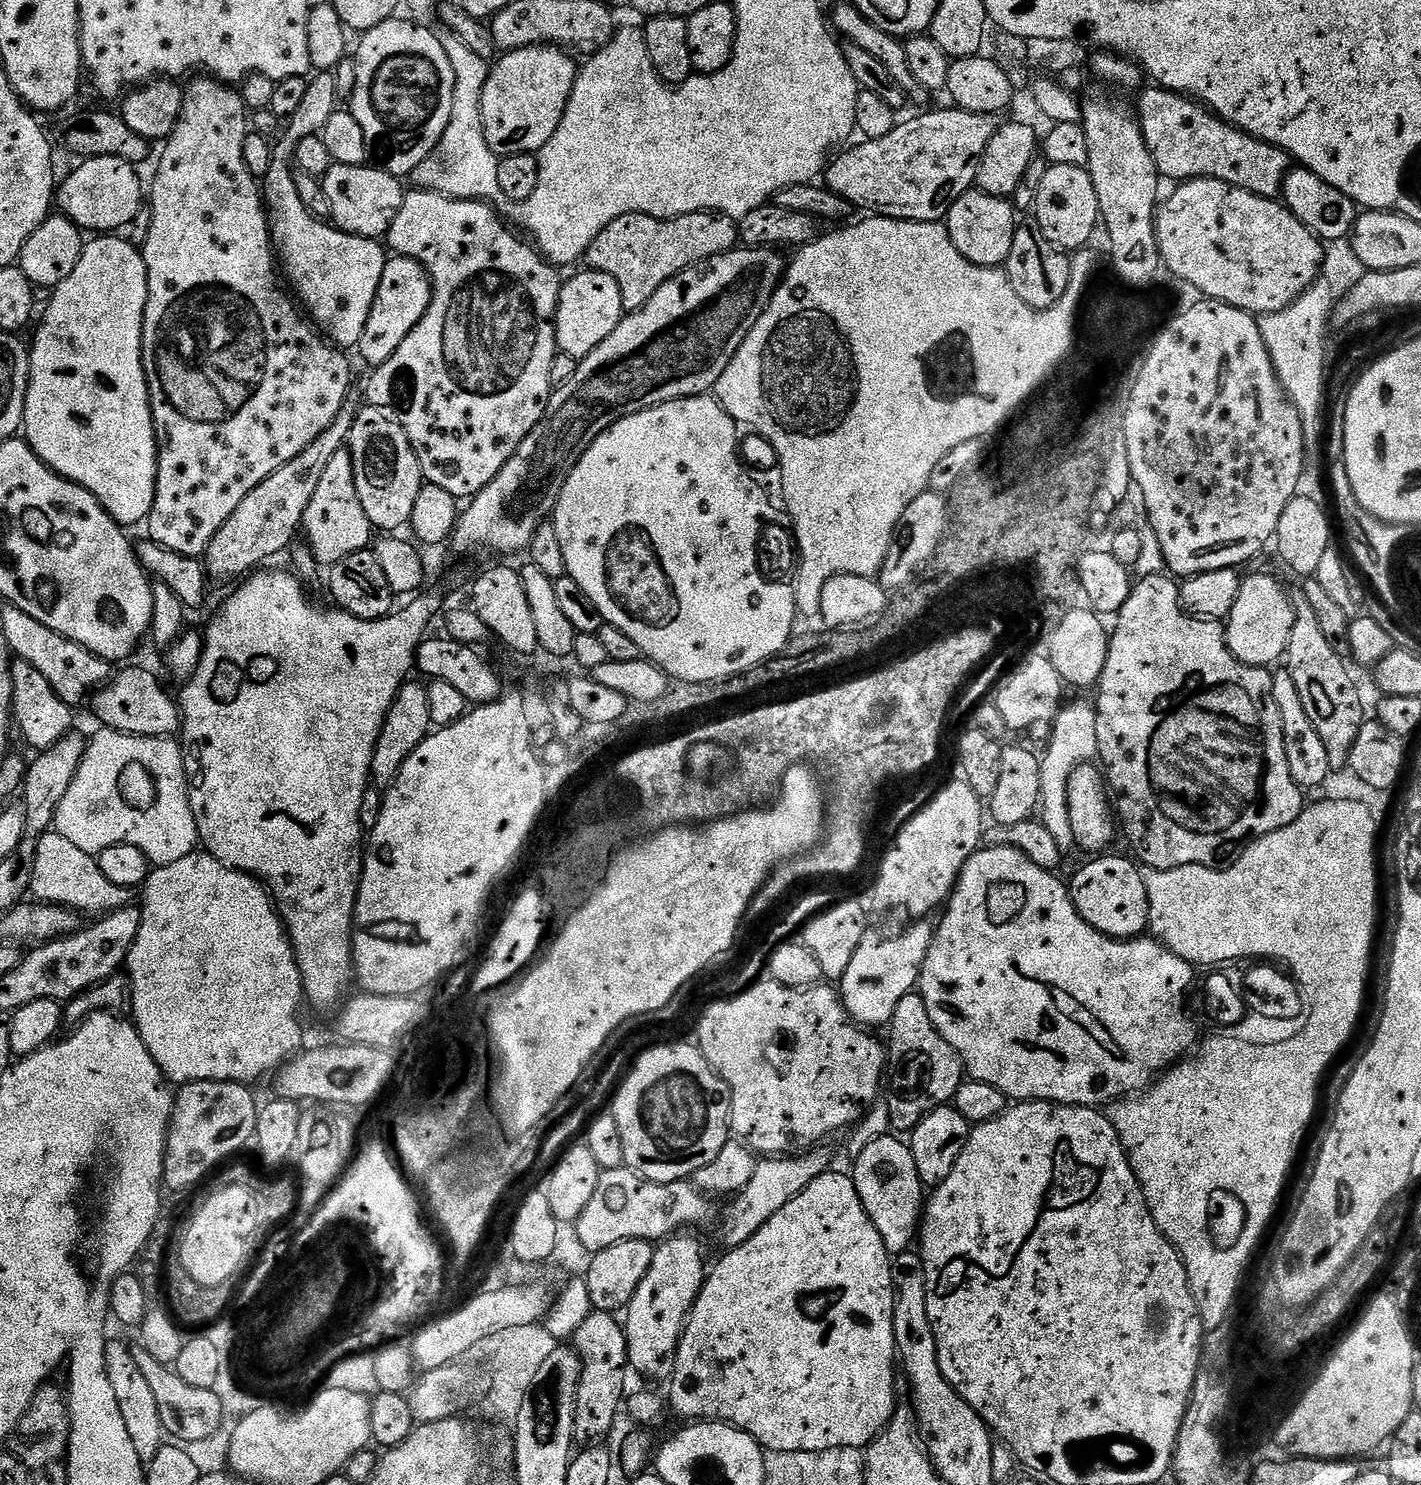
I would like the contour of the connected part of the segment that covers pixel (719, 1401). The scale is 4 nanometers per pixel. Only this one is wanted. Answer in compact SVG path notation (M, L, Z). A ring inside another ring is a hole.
M829 1170L829 1171L826 1171L826 1172L824 1172L824 1173L823 1173L823 1174L821 1174L821 1175L820 1175L820 1176L819 1176L819 1177L818 1177L818 1178L814 1178L814 1182L810 1182L810 1186L806 1186L806 1190L802 1190L802 1194L798 1194L798 1195L797 1195L797 1196L795 1196L795 1197L794 1197L794 1198L793 1198L793 1199L792 1199L792 1200L791 1200L791 1201L790 1201L790 1202L786 1202L786 1206L782 1206L782 1210L778 1210L778 1214L774 1214L774 1218L770 1218L770 1222L766 1222L766 1226L762 1226L762 1230L758 1230L758 1234L754 1234L754 1235L753 1235L753 1236L751 1236L751 1238L750 1238L750 1239L749 1239L749 1240L748 1240L748 1241L747 1241L747 1242L746 1242L746 1243L744 1243L744 1244L743 1244L743 1245L742 1245L742 1246L738 1246L738 1247L737 1247L737 1248L733 1248L733 1249L731 1249L731 1250L728 1250L728 1251L725 1251L725 1252L724 1252L724 1253L723 1253L723 1255L724 1255L724 1257L722 1257L722 1258L721 1258L721 1260L720 1260L720 1261L718 1261L718 1262L717 1262L717 1264L716 1264L716 1265L714 1265L714 1266L713 1266L713 1268L712 1268L712 1265L711 1265L711 1268L710 1268L710 1271L709 1271L709 1272L708 1272L708 1273L707 1273L707 1276L706 1276L706 1279L705 1279L705 1282L704 1282L704 1285L703 1285L703 1286L702 1286L702 1290L701 1290L701 1291L700 1291L700 1293L699 1293L699 1294L698 1294L698 1298L697 1298L697 1299L696 1299L696 1301L695 1301L695 1302L694 1302L694 1306L693 1306L693 1307L692 1307L692 1312L691 1312L691 1313L690 1313L690 1315L688 1315L688 1325L687 1325L687 1326L686 1326L686 1327L685 1327L685 1328L684 1328L684 1337L682 1337L682 1339L680 1339L680 1345L679 1345L679 1346L678 1346L678 1354L677 1354L677 1355L676 1355L676 1365L675 1365L675 1366L674 1366L674 1370L673 1370L673 1371L672 1371L672 1374L671 1374L671 1377L670 1377L670 1385L671 1385L671 1384L672 1384L672 1389L670 1389L670 1390L669 1390L669 1392L668 1392L668 1396L667 1396L667 1395L666 1395L666 1400L667 1400L667 1403L668 1403L668 1404L669 1404L669 1405L670 1405L670 1408L671 1408L671 1411L672 1411L672 1408L673 1408L673 1410L674 1410L674 1411L676 1411L676 1412L677 1412L677 1414L678 1414L678 1415L680 1415L680 1416L685 1416L685 1418L686 1418L686 1419L685 1419L685 1421L688 1421L688 1422L719 1422L719 1423L722 1423L722 1424L728 1424L728 1425L730 1425L730 1427L731 1427L731 1428L737 1428L737 1429L738 1429L738 1430L742 1430L742 1431L743 1431L743 1432L745 1432L745 1433L746 1433L746 1434L750 1434L750 1435L751 1435L751 1436L752 1436L752 1437L754 1437L754 1439L756 1439L756 1440L757 1440L757 1441L758 1441L758 1442L759 1442L759 1443L760 1443L760 1446L761 1446L761 1448L763 1448L763 1449L765 1449L765 1450L767 1450L767 1451L769 1451L769 1452L772 1452L772 1451L822 1451L822 1450L831 1450L831 1449L833 1449L833 1448L835 1448L835 1447L856 1447L856 1448L859 1448L859 1449L863 1449L863 1450L864 1450L864 1449L867 1449L867 1447L868 1447L868 1445L869 1445L869 1444L871 1444L871 1443L872 1443L872 1441L873 1441L873 1440L875 1440L875 1439L876 1439L876 1437L877 1437L877 1436L879 1436L879 1435L880 1435L880 1433L881 1433L881 1432L883 1432L883 1430L884 1430L884 1427L886 1427L886 1426L887 1426L887 1424L888 1424L888 1423L890 1423L890 1421L892 1421L892 1415L893 1415L893 1414L894 1414L894 1413L896 1413L896 1410L897 1410L897 1407L898 1407L898 1401L896 1401L896 1372L897 1372L897 1376L898 1376L898 1357L897 1357L897 1353L896 1353L896 1346L895 1346L895 1340L894 1340L894 1298L895 1298L895 1294L894 1294L894 1286L893 1286L893 1285L892 1285L892 1284L891 1284L891 1264L892 1264L892 1259L893 1259L893 1257L892 1257L892 1256L891 1256L891 1255L890 1255L890 1253L889 1253L889 1252L888 1252L888 1251L887 1251L887 1250L886 1250L886 1246L885 1246L885 1245L884 1245L884 1243L883 1243L883 1242L882 1242L882 1234L878 1234L878 1230L874 1230L874 1222L870 1222L870 1214L866 1214L866 1210L865 1210L865 1209L864 1209L864 1207L863 1207L863 1206L862 1206L862 1198L858 1198L858 1190L857 1190L857 1189L856 1189L856 1187L855 1187L855 1186L854 1186L854 1182L853 1182L853 1181L852 1181L852 1177L851 1177L851 1175L849 1175L849 1173L848 1173L848 1172L847 1172L847 1171L844 1171L844 1172L835 1172L835 1170Z

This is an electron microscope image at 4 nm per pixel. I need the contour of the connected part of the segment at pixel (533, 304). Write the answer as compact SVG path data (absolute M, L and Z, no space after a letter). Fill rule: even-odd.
M412 190L405 195L402 206L388 231L386 244L395 255L417 260L428 271L428 275L432 278L432 301L422 322L418 322L418 326L410 330L406 342L402 342L402 346L394 350L392 357L383 366L371 373L372 377L368 380L367 403L372 406L382 406L392 419L399 422L402 430L406 430L406 438L410 438L410 446L418 458L427 483L442 486L446 494L457 498L477 496L483 488L490 486L490 482L494 482L494 478L498 478L502 466L510 462L510 458L518 450L518 446L522 446L530 430L538 426L552 397L554 386L550 382L550 366L554 366L554 358L558 354L556 307L560 297L562 276L556 273L559 271L549 264L523 235L517 234L509 227L505 217L491 203L483 200L455 200L431 190Z

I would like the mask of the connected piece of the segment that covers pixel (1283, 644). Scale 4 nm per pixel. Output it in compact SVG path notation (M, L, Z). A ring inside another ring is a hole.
M1247 576L1240 581L1238 602L1230 610L1226 621L1228 649L1236 659L1255 668L1272 666L1276 659L1288 650L1290 630L1296 621L1293 597L1284 593L1284 588L1272 576Z

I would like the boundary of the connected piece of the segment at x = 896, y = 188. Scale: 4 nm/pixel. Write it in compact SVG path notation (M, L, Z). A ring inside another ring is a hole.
M947 106L948 108L940 108L937 112L924 112L921 116L916 116L913 120L897 123L894 130L890 130L890 134L886 134L886 138L881 140L864 140L860 142L857 148L852 148L849 152L844 152L840 157L833 159L826 168L826 187L831 192L836 192L845 200L851 202L853 209L869 208L867 211L872 214L889 216L892 220L913 220L914 222L930 222L931 224L943 221L948 215L950 206L954 202L958 202L958 198L962 198L962 194L966 194L976 183L976 175L978 174L978 166L982 162L982 154L986 154L986 146L990 146L990 138L994 138L994 134L1000 128L1002 123L999 115L991 116L990 114L974 114L973 112L963 112L955 106Z

